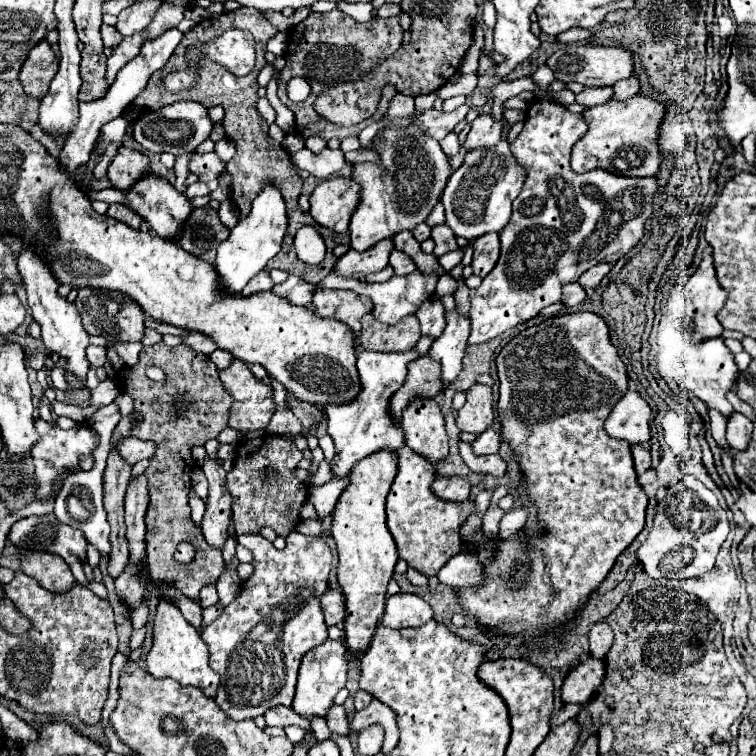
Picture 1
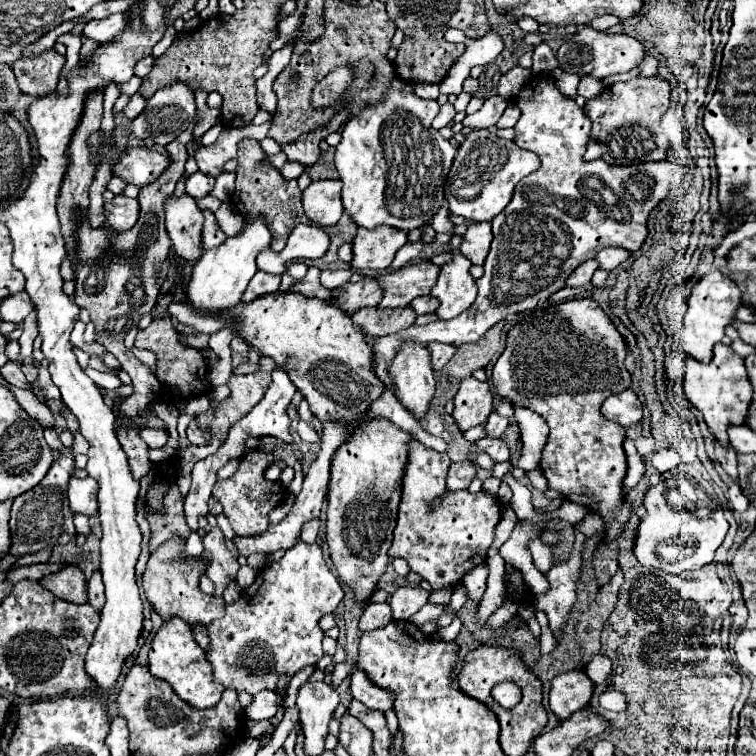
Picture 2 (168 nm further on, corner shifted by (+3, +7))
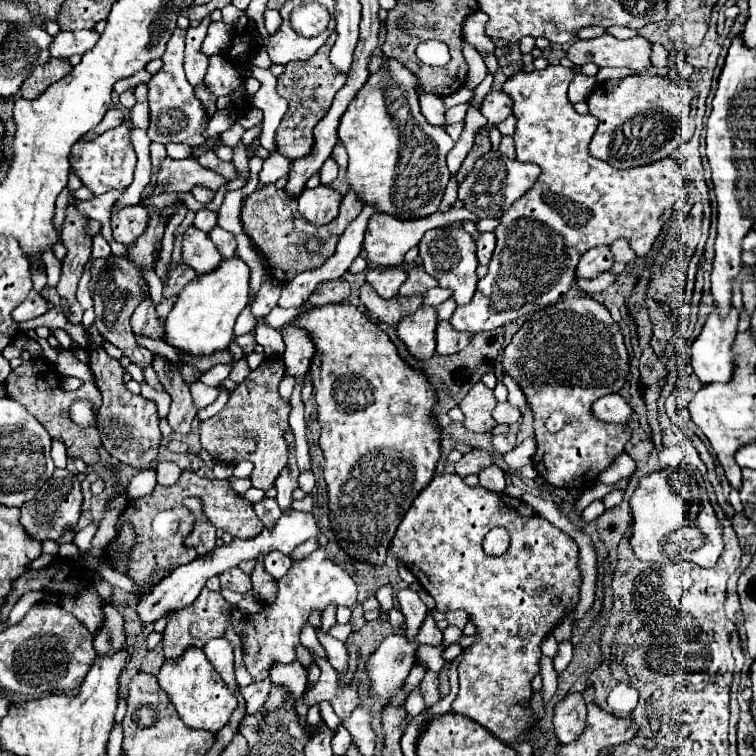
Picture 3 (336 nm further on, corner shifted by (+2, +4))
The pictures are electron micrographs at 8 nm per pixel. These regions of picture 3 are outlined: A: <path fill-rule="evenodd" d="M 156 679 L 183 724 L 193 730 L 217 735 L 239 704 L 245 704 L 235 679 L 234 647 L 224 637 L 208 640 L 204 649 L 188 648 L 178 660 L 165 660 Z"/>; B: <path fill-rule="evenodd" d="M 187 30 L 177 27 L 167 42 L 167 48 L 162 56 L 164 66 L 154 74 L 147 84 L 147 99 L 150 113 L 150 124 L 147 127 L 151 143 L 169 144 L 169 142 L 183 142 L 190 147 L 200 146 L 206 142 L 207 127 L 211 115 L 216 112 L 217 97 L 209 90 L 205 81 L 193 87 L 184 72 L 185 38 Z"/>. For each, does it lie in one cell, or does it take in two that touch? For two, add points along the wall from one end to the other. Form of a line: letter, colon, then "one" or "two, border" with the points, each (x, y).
A: two, border (203, 649), (205, 657), (239, 703)
B: two, border (194, 87), (195, 97), (210, 115)

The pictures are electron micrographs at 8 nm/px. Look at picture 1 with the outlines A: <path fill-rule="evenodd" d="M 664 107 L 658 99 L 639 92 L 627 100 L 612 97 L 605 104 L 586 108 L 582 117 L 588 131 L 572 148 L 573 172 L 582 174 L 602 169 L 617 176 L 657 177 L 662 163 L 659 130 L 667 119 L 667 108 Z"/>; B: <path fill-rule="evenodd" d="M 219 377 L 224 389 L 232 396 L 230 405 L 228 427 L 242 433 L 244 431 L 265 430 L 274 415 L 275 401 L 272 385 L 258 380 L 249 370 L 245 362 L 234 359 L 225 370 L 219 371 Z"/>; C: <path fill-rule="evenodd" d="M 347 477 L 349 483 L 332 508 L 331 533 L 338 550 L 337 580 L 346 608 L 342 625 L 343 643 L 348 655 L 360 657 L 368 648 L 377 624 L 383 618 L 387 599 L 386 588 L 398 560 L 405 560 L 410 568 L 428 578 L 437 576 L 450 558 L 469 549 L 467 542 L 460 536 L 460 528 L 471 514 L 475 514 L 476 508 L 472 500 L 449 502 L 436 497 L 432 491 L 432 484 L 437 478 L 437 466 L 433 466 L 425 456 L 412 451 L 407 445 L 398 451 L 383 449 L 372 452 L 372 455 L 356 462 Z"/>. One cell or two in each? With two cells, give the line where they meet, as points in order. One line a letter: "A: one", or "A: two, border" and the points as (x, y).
A: one
B: one
C: two, border (397, 451), (395, 477), (386, 496), (384, 509), (386, 525), (395, 543), (399, 558)

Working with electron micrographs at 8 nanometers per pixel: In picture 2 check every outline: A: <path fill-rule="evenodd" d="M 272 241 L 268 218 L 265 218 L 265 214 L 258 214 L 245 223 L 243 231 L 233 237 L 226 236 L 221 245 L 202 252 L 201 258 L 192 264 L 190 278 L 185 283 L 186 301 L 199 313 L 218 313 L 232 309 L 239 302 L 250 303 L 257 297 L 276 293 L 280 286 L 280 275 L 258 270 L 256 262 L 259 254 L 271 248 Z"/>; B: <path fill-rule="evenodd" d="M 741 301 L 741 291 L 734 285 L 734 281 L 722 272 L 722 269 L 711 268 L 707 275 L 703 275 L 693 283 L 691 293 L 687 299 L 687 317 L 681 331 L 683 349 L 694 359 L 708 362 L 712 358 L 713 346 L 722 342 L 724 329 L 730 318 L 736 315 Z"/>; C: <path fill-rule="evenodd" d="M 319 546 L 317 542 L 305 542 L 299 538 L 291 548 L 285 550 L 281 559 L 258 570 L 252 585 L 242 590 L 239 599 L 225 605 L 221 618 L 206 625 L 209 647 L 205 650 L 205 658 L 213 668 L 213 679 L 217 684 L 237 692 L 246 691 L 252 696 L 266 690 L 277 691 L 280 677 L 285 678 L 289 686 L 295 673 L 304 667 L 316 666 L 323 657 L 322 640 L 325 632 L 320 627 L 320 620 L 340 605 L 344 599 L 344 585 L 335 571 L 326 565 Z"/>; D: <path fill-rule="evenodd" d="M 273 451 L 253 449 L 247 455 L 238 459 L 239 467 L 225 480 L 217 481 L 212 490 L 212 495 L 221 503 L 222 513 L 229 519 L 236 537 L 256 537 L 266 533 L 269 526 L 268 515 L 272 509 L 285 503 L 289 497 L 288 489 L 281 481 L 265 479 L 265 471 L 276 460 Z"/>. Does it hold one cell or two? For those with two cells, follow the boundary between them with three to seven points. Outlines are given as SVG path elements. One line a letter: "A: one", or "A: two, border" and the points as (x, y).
A: two, border (258, 270), (246, 284), (241, 296), (242, 301)
B: one
C: one
D: one

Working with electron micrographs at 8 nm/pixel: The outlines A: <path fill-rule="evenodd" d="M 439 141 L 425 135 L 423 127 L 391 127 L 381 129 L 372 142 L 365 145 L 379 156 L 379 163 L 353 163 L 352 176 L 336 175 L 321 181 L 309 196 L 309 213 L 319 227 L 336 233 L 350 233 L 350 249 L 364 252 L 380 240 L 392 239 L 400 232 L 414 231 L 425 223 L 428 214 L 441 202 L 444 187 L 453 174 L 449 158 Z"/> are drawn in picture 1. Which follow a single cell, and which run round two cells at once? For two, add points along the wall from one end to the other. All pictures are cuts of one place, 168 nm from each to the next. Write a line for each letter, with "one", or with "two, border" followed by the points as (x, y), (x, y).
A: two, border (351, 176), (351, 179), (359, 189), (359, 196), (349, 218), (349, 230)

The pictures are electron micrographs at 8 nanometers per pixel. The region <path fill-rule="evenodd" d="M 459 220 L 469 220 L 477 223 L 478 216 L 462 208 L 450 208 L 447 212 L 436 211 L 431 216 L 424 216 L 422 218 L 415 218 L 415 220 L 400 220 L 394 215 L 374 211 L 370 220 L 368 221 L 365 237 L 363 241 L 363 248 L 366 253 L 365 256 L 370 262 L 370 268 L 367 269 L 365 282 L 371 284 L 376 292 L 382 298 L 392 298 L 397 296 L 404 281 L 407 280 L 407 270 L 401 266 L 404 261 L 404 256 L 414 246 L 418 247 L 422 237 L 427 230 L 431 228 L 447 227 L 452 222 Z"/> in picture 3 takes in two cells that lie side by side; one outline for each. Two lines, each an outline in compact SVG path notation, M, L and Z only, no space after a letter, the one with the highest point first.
M450 208L447 212L436 211L431 216L424 216L422 218L415 218L415 220L400 220L394 215L374 211L370 220L368 221L365 237L363 241L363 248L366 253L365 256L370 262L370 266L397 266L401 265L404 261L404 256L414 246L418 247L422 237L427 230L431 228L447 227L452 222L459 220L469 220L470 222L477 223L478 216L462 208Z
M370 266L367 269L365 282L371 284L382 298L397 296L404 281L407 280L407 270L397 266Z

